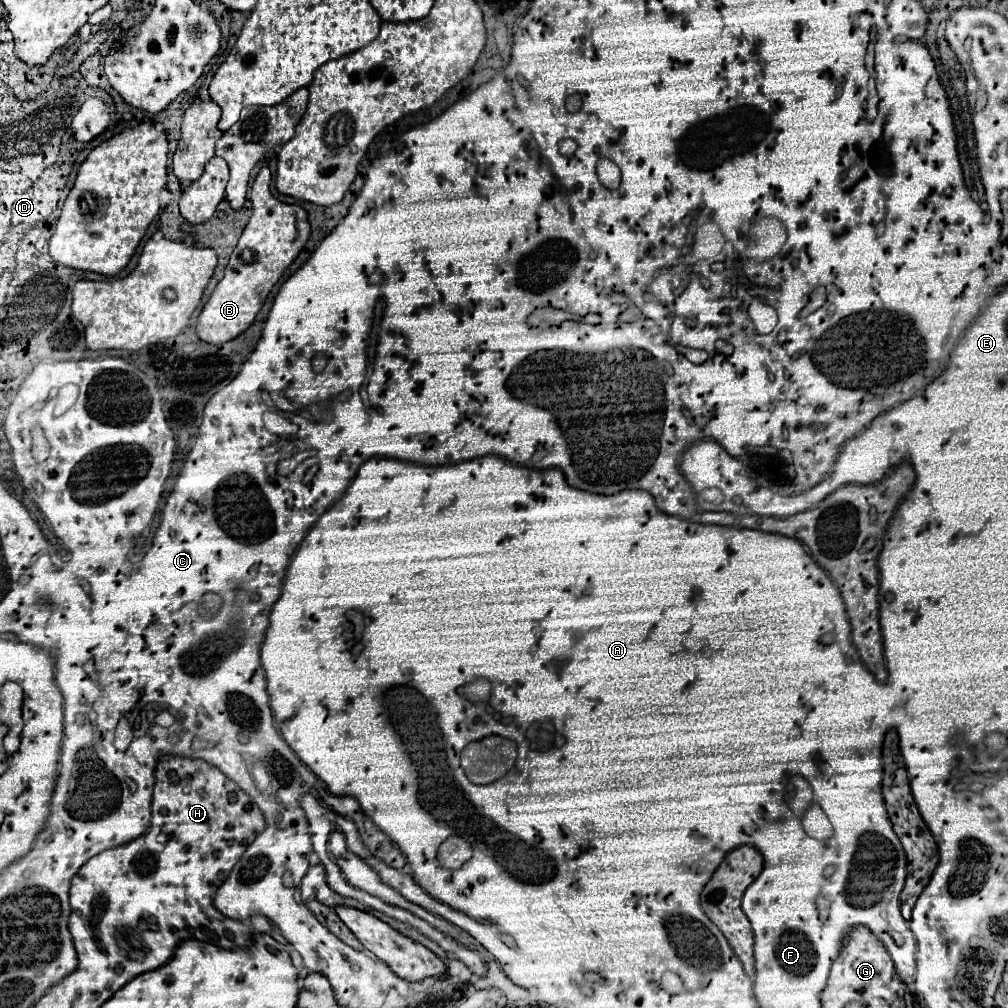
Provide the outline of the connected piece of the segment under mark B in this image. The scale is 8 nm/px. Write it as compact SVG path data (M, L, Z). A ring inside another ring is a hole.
M262 167L252 185L252 217L236 249L230 255L222 281L216 285L214 293L210 295L198 317L196 333L206 343L220 345L232 341L254 323L256 313L264 305L268 293L278 283L288 265L298 257L310 237L306 211L298 205L286 205L278 201L270 193L270 179L270 169Z

